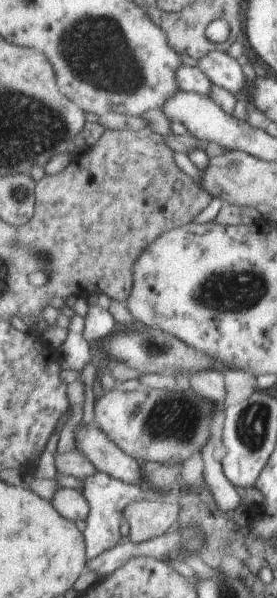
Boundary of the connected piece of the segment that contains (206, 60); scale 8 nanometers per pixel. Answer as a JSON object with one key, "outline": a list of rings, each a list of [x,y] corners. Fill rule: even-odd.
{"outline":[[[220,50],[211,51],[198,61],[198,67],[205,71],[205,75],[215,83],[215,86],[227,90],[235,97],[243,93],[247,87],[247,79],[241,66],[229,53]]]}

